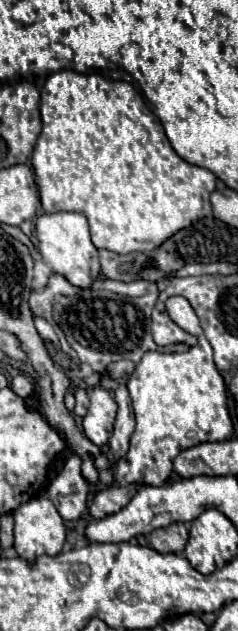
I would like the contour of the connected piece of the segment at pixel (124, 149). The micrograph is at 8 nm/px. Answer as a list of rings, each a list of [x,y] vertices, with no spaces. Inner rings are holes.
[[[62,69],[52,73],[42,87],[40,115],[42,135],[38,137],[32,155],[32,167],[42,207],[46,213],[76,211],[86,215],[92,243],[98,249],[114,253],[152,253],[152,249],[162,245],[172,233],[192,225],[192,221],[198,221],[212,211],[208,199],[216,187],[216,175],[208,169],[190,165],[176,155],[160,119],[150,111],[134,85],[104,79],[100,73],[84,75],[72,69]],[[74,149],[82,149],[84,155],[90,155],[88,165],[76,167]]]

